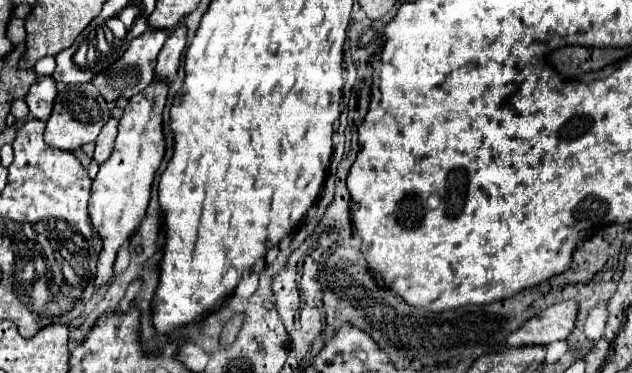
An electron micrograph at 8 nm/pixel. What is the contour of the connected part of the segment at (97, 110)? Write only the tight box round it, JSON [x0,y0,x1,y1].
[45,83,109,151]

